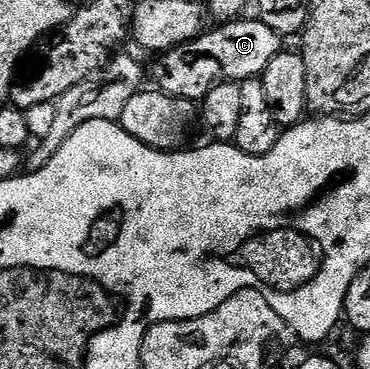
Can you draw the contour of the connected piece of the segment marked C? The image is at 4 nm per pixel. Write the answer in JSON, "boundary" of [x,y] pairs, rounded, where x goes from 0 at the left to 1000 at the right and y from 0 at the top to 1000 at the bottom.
{"boundary":[[[697,49],[659,51],[608,57],[586,68],[584,79],[554,84],[535,106],[441,144],[424,160],[430,168],[416,190],[430,241],[462,260],[535,276],[584,228],[649,225],[700,209],[730,157],[757,136],[751,119],[762,108],[754,89]]]}

